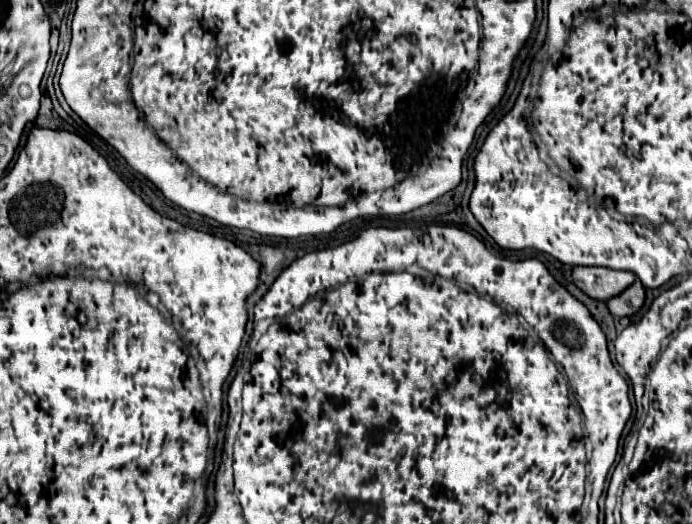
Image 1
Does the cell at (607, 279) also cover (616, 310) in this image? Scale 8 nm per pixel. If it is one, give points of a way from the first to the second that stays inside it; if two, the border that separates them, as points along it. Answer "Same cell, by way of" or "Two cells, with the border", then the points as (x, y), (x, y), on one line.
Two cells, with the border (607, 303), (610, 300), (610, 297), (615, 297), (619, 294), (622, 294), (627, 288), (629, 288), (629, 286), (632, 286), (638, 279)

